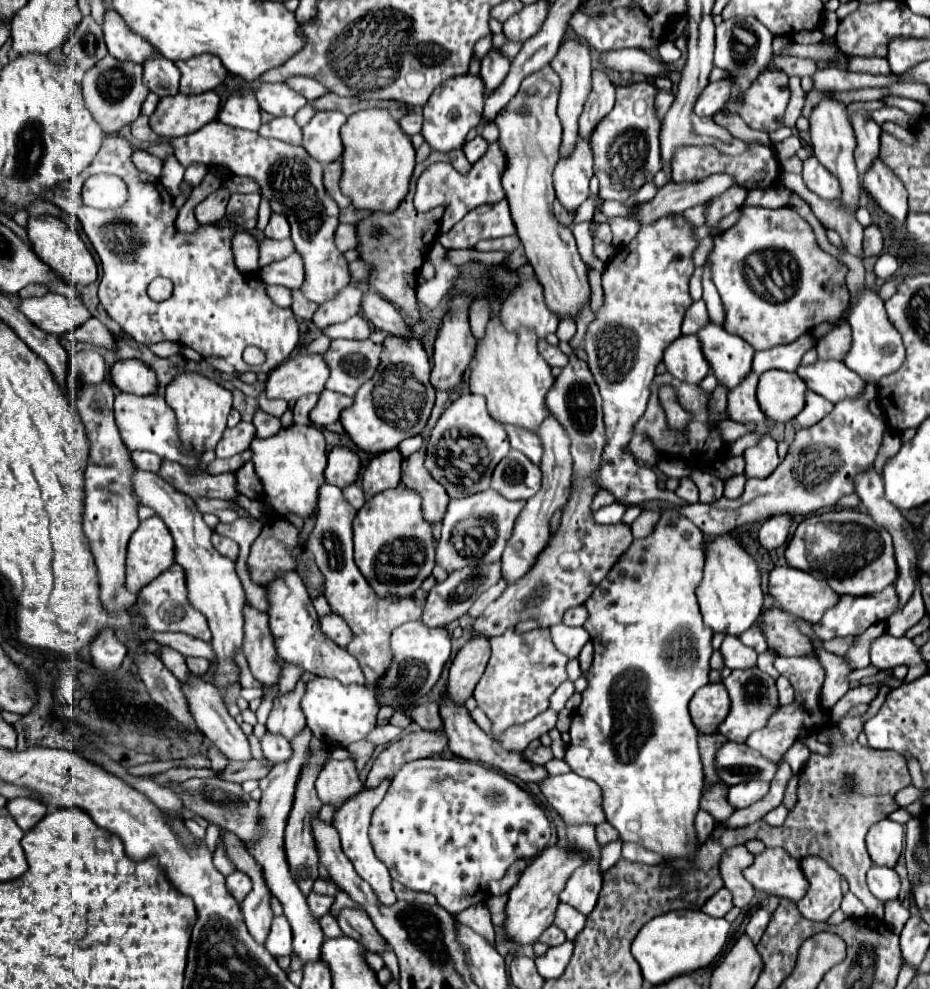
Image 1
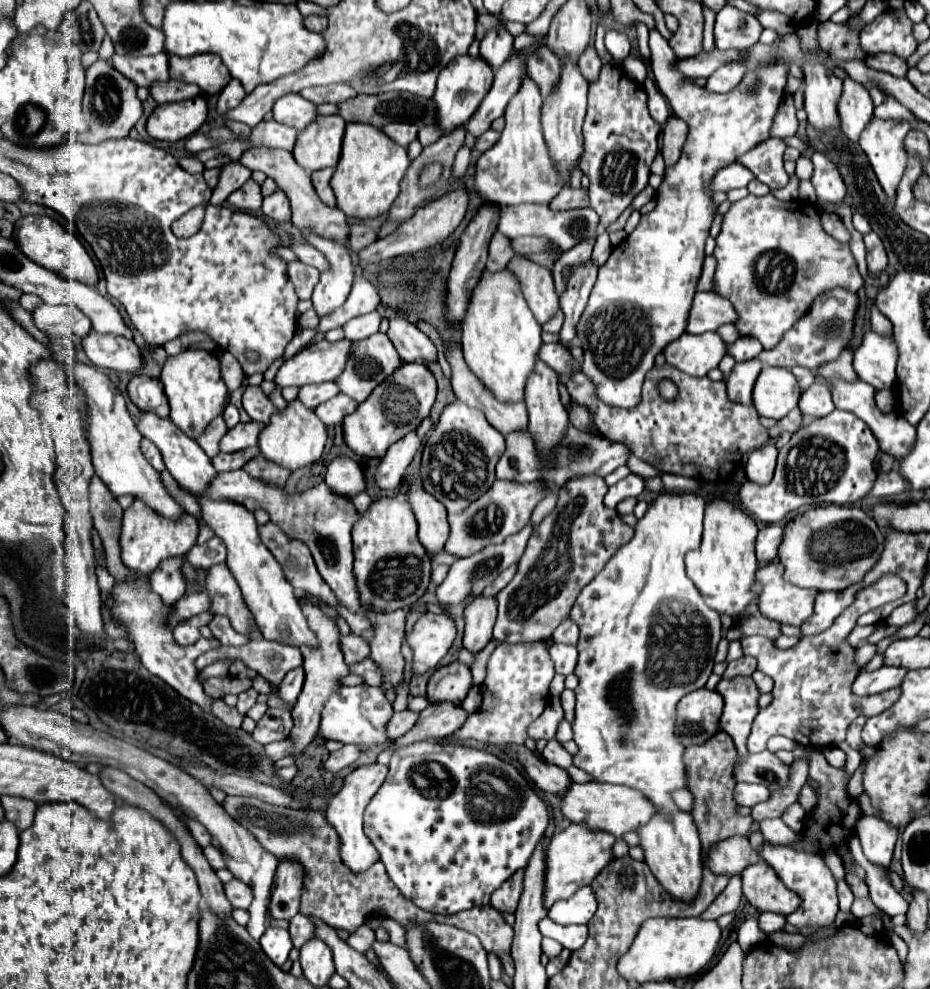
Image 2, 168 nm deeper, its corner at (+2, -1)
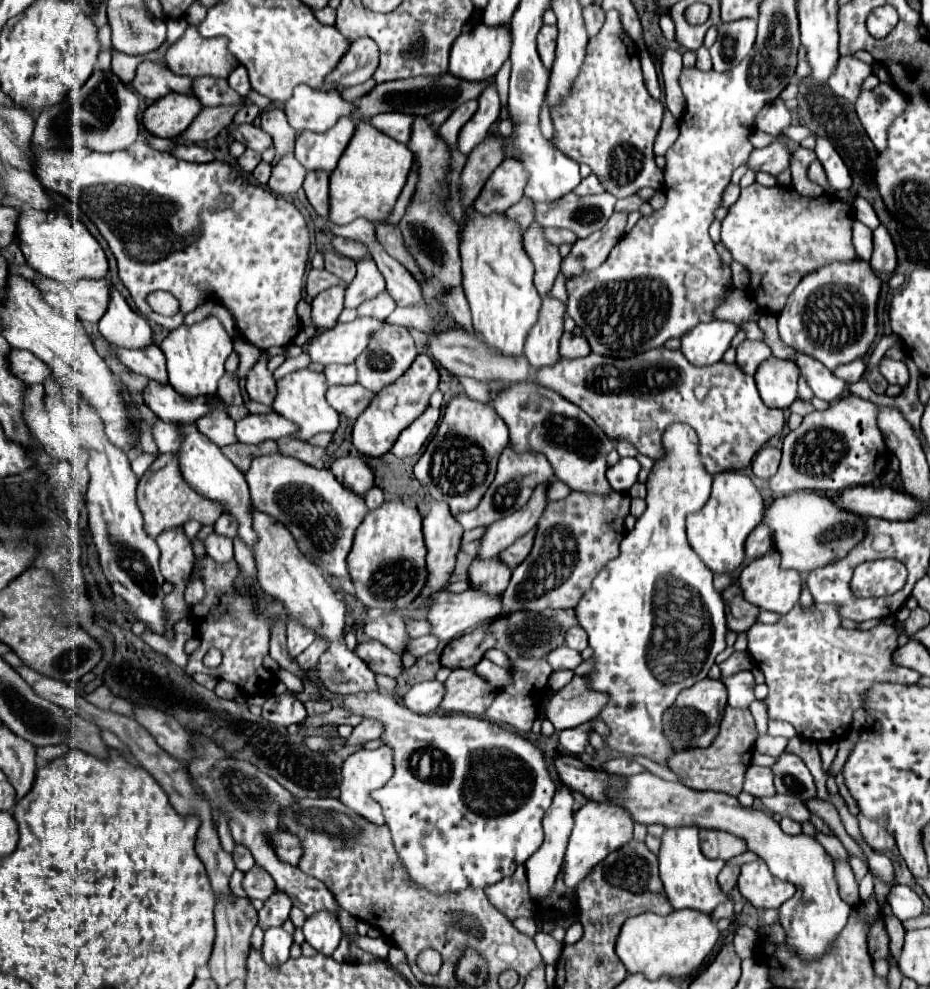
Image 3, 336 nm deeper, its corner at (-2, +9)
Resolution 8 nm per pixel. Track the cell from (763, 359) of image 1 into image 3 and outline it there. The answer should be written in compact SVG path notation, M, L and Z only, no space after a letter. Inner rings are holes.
M861 259L857 263L833 263L829 267L823 267L821 271L815 271L813 275L805 275L805 279L797 285L797 291L793 291L793 297L789 297L785 311L779 315L779 335L789 347L821 361L829 369L859 359L867 353L877 333L875 311L879 289L881 289L879 277L873 273L869 263Z

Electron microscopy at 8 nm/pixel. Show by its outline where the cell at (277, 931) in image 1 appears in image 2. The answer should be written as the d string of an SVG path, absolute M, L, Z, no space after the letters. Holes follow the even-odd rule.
M267 927L267 931L263 933L263 937L261 937L259 943L261 943L261 949L265 951L265 955L277 967L281 967L287 961L289 951L293 949L289 931L287 929L279 929L279 927Z

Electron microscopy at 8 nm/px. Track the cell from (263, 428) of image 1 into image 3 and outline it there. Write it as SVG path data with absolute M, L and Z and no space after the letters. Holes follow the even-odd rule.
M261 353L257 365L249 371L247 375L247 385L245 385L249 397L257 403L263 405L273 405L275 401L275 393L277 393L277 385L273 379L273 373L267 369L267 357L265 353Z

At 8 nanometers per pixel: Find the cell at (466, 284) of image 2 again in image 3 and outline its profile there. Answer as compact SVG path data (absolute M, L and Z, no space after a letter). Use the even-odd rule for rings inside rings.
M505 159L493 175L487 179L483 191L475 199L475 211L481 215L505 213L523 197L525 189L525 169L517 159Z

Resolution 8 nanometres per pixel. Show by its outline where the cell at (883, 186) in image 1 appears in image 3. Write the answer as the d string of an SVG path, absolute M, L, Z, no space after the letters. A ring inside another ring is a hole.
M879 83L873 91L863 91L861 99L857 99L855 111L877 151L885 151L889 127L905 113L905 107L907 97L901 95L897 87L889 87L887 83Z

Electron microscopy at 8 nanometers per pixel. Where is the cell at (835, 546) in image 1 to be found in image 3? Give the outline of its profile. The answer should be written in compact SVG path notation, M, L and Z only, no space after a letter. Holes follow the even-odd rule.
M793 493L777 497L767 509L763 523L769 523L773 531L775 549L781 553L781 567L811 573L817 567L831 565L849 555L867 535L865 517L837 507L831 499L815 493Z

